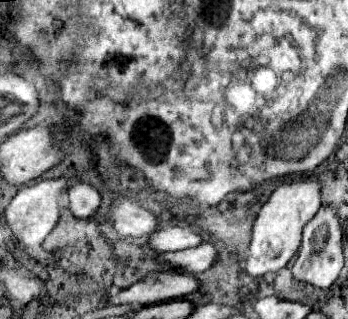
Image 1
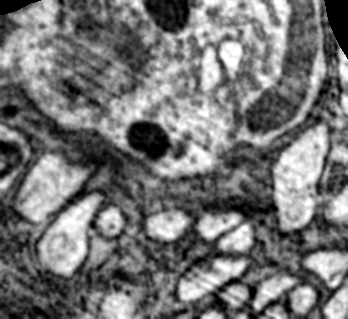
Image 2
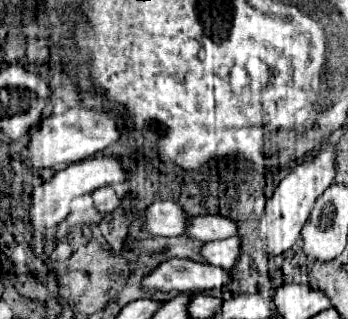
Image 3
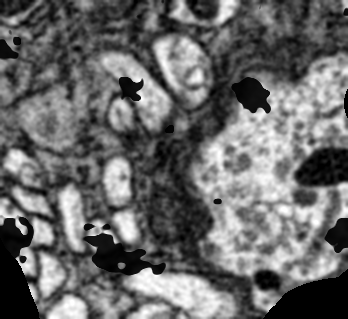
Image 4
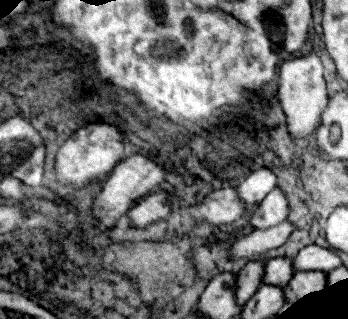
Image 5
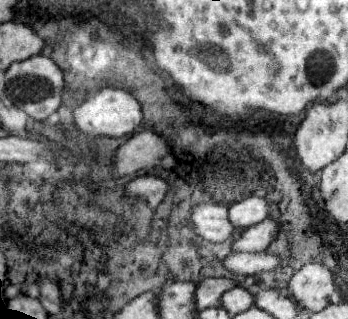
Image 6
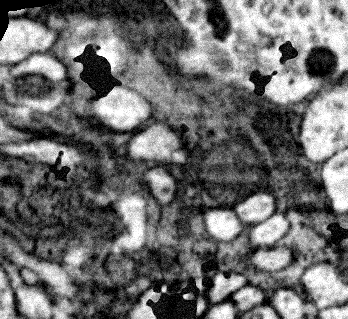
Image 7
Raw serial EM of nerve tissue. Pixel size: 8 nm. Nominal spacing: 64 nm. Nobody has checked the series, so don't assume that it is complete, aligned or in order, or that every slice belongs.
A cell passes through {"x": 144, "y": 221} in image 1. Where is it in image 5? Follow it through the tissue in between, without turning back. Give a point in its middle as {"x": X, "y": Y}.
{"x": 223, "y": 207}

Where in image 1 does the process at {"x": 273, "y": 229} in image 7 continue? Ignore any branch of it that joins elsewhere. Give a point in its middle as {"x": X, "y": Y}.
{"x": 193, "y": 261}

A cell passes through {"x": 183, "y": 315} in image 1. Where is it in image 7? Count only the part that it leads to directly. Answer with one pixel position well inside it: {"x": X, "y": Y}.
{"x": 249, "y": 297}

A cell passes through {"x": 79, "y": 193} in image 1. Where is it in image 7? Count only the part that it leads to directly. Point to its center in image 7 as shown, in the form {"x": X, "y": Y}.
{"x": 163, "y": 185}

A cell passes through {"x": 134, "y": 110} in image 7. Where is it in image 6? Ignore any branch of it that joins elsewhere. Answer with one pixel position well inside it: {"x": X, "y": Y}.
{"x": 112, "y": 112}

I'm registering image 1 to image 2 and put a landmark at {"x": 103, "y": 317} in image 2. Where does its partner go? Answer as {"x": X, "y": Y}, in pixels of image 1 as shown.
{"x": 58, "y": 287}

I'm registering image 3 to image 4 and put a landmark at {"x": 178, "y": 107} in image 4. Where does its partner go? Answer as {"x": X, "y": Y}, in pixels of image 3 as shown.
{"x": 124, "y": 144}

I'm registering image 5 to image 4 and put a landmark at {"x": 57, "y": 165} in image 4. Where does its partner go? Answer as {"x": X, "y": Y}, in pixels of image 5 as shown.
{"x": 199, "y": 274}

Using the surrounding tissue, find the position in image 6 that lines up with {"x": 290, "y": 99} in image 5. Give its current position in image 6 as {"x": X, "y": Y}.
{"x": 304, "y": 148}

